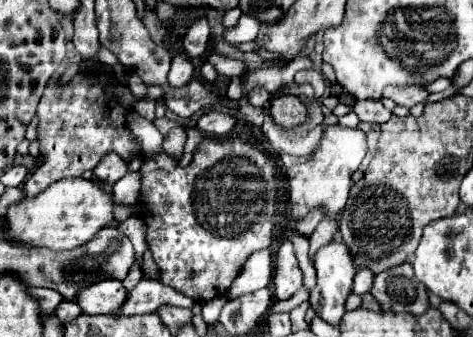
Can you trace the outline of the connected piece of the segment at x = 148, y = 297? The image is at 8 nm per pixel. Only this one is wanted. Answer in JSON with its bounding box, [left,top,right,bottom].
[117,276,195,316]

